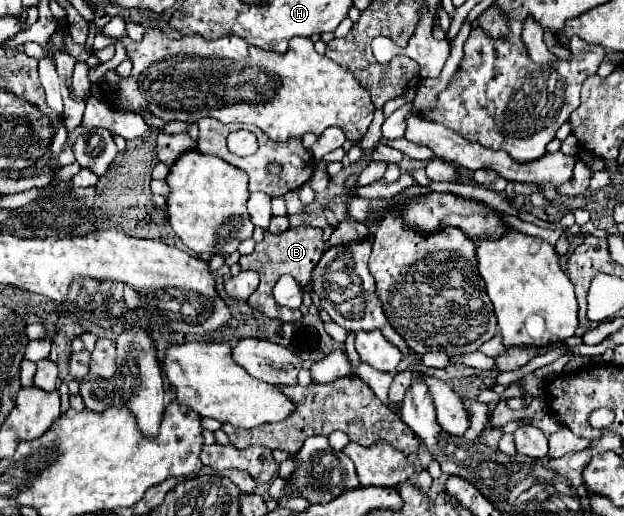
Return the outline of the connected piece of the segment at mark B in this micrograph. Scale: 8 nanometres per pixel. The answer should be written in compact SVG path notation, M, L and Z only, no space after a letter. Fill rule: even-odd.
M300 225L300 227L290 227L280 235L272 235L272 233L264 233L264 239L260 243L256 243L256 249L252 255L244 255L240 259L242 269L256 269L260 271L260 285L258 289L248 297L248 303L256 309L260 309L264 315L272 317L272 319L282 319L282 321L296 321L300 319L300 311L298 309L288 309L288 307L280 307L274 297L272 297L272 287L274 283L282 277L282 275L292 275L298 283L306 285L310 283L310 271L312 267L320 261L322 253L324 253L324 231L318 227L308 227L308 225Z

